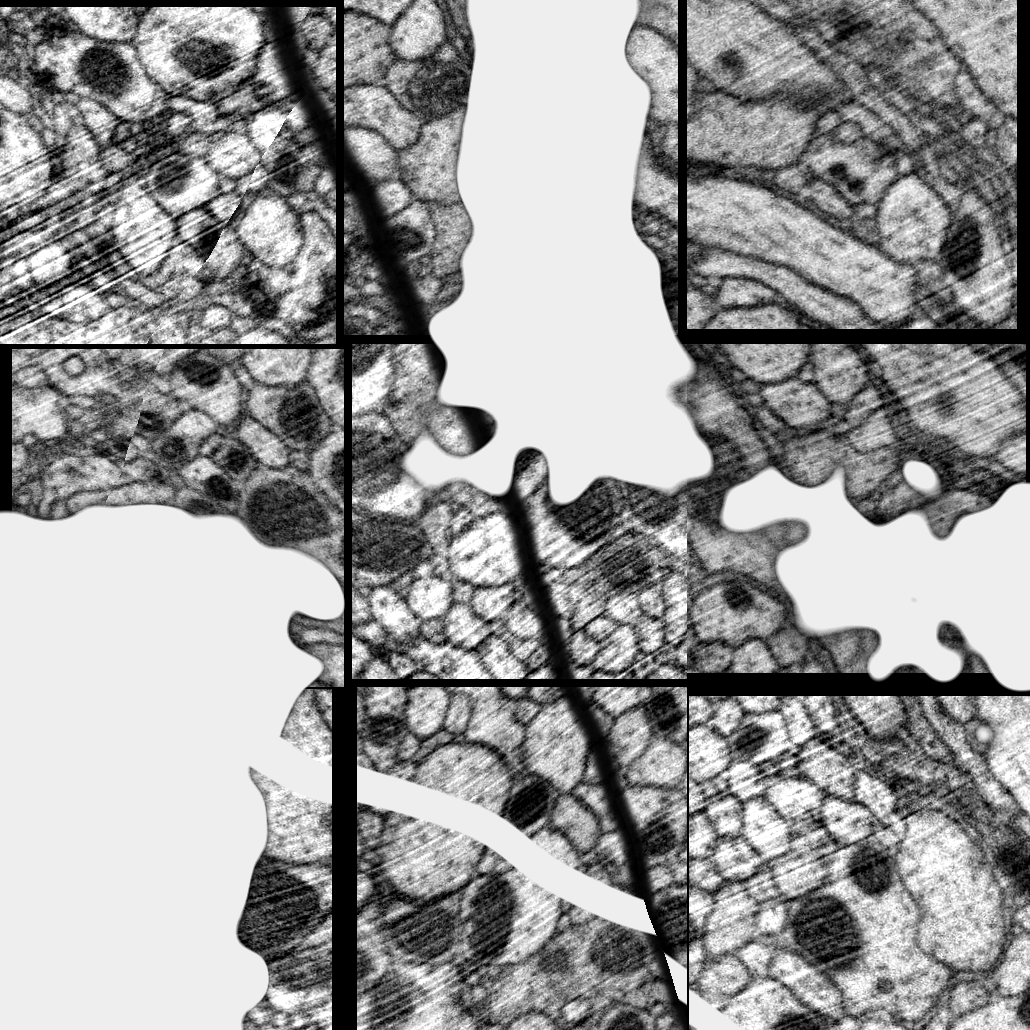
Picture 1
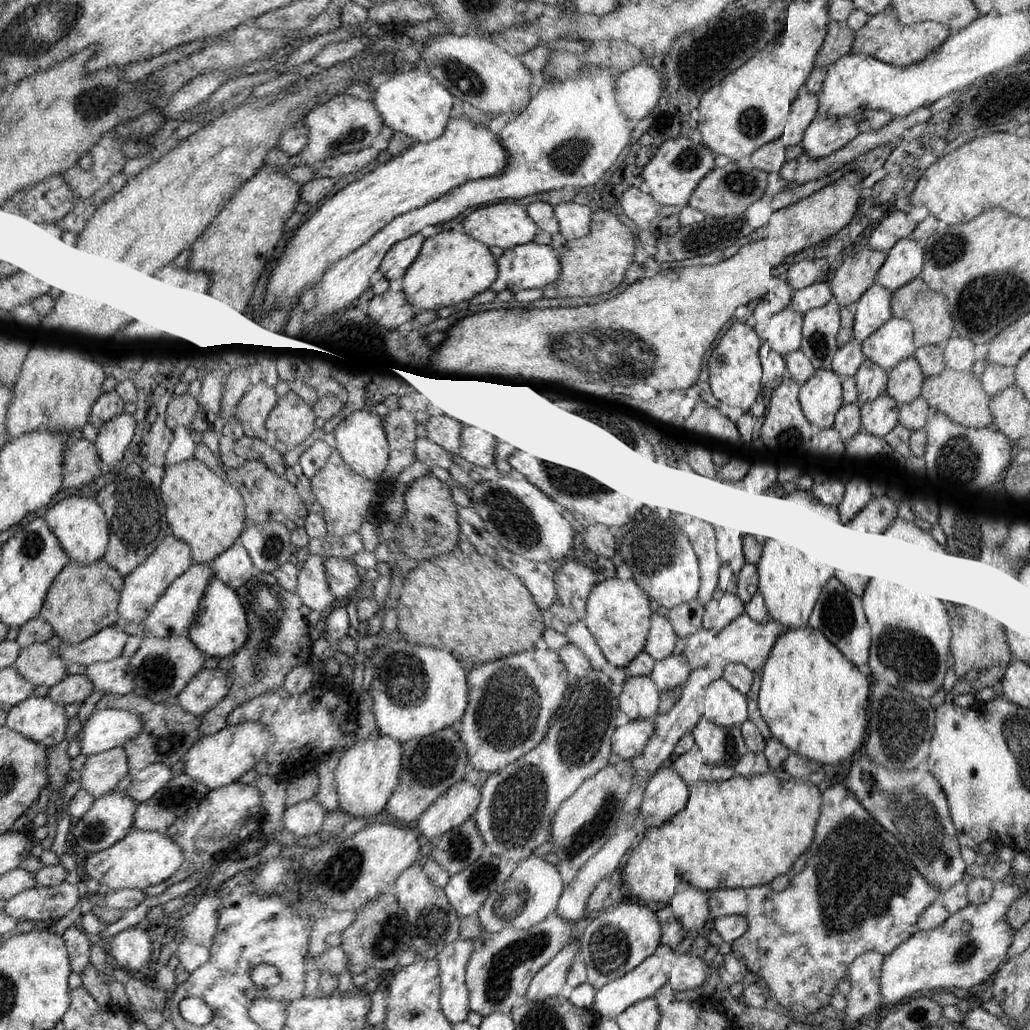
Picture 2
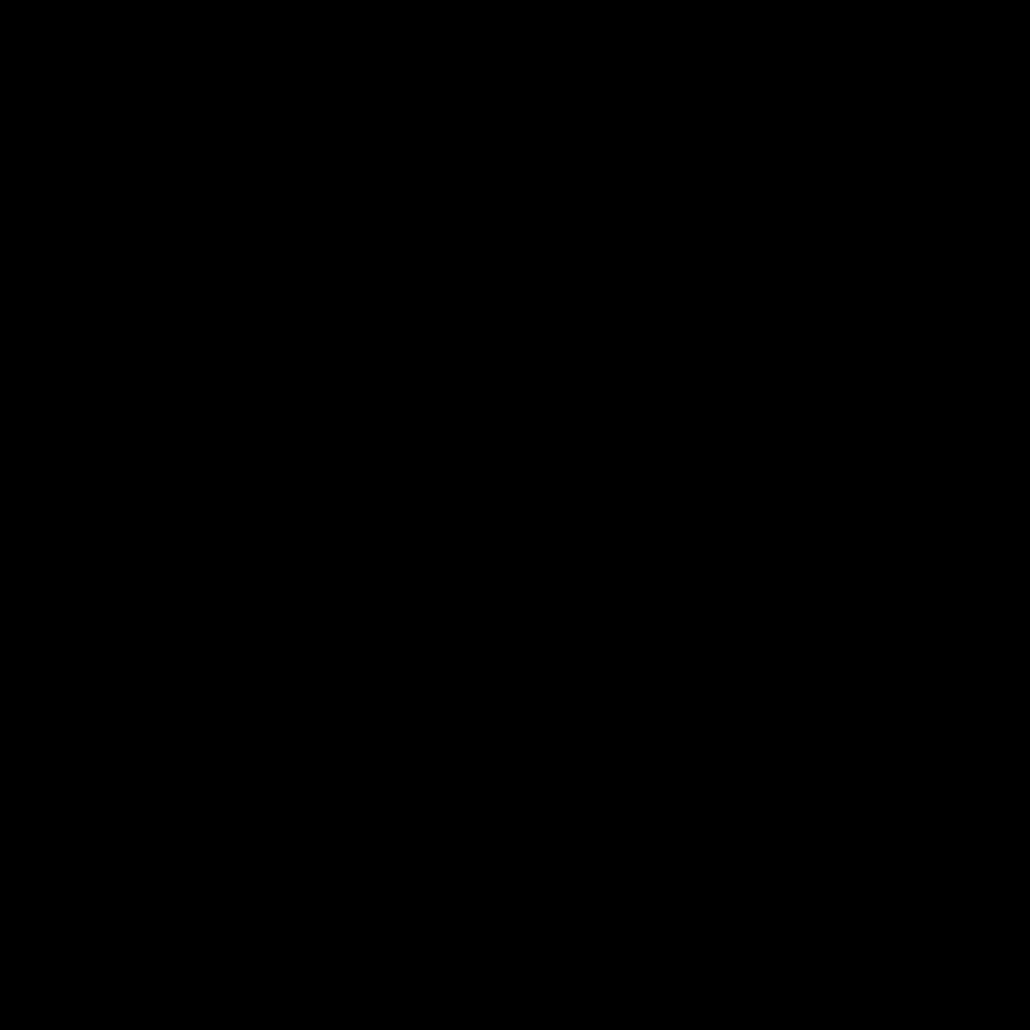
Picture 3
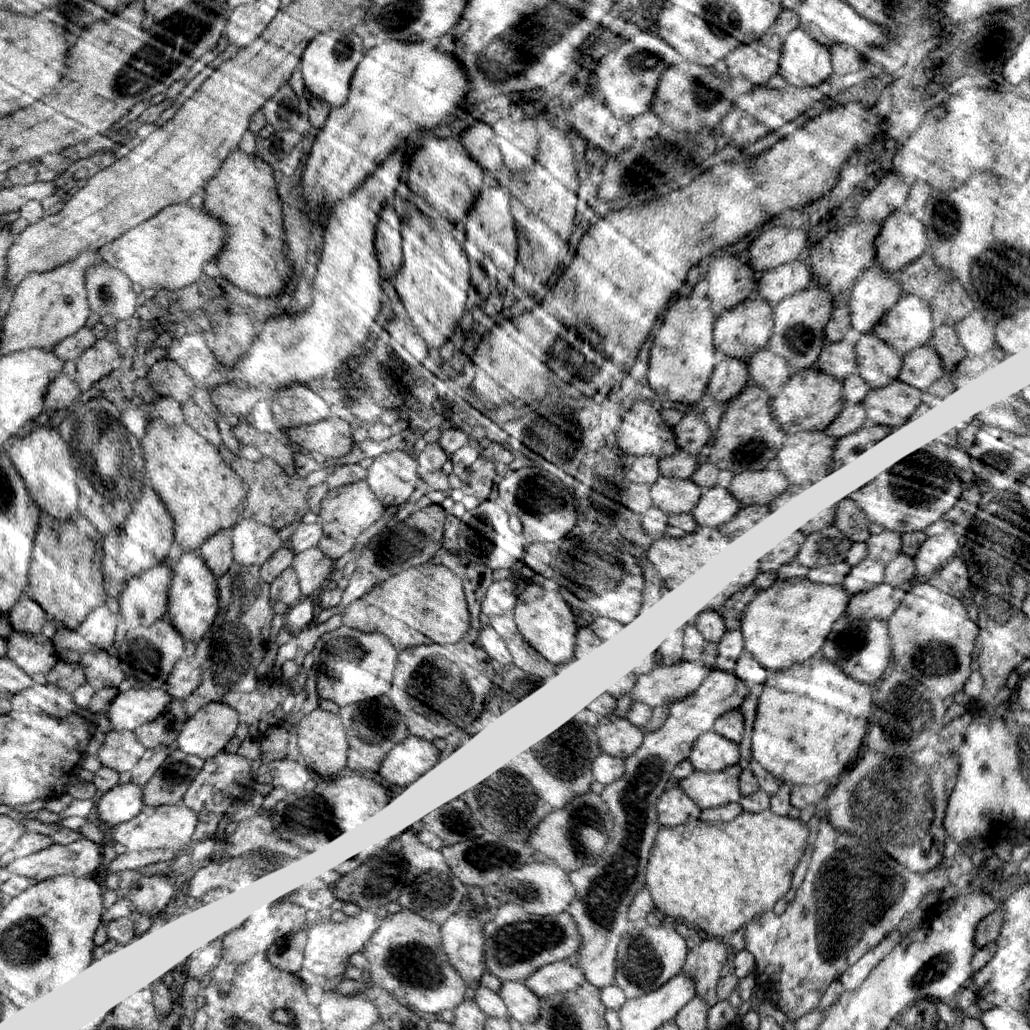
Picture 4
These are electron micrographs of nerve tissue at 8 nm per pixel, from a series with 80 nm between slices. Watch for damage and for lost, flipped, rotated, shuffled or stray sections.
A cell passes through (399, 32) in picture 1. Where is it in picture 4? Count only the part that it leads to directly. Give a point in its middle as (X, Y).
(48, 469)

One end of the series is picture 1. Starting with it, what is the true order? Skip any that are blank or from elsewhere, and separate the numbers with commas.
1, 2, 4

